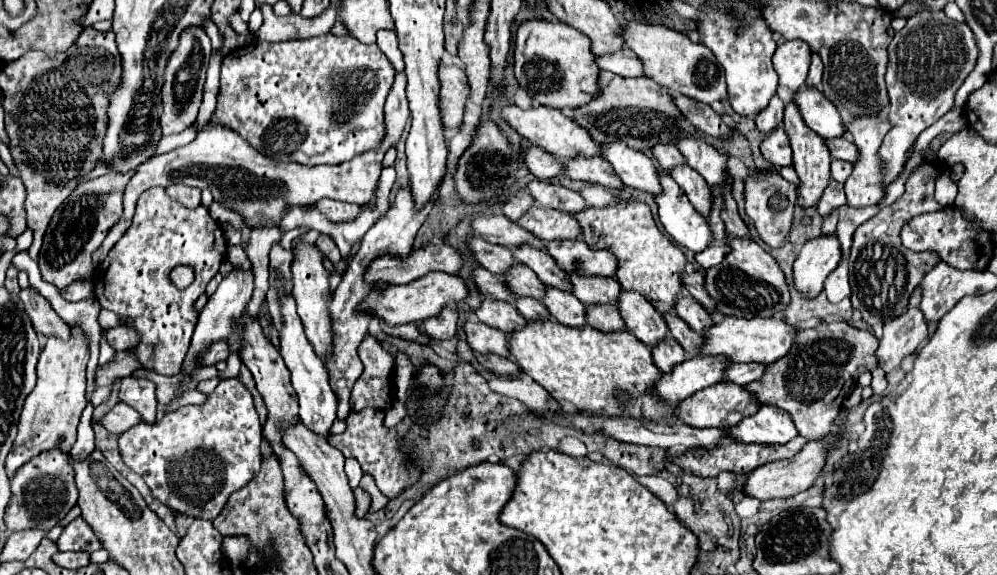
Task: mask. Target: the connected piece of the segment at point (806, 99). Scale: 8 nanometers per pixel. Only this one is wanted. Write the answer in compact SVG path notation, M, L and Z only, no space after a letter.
M799 90L795 102L805 118L805 124L815 130L821 138L841 138L847 134L845 122L839 116L839 110L819 92L819 90Z

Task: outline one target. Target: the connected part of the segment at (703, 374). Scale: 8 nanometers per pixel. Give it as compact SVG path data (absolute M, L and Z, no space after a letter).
M723 356L689 358L689 360L681 362L679 366L675 366L671 374L663 374L663 378L655 384L653 394L665 398L671 404L681 402L681 400L689 398L691 394L721 382L725 378L729 366L731 366L731 360L723 358Z

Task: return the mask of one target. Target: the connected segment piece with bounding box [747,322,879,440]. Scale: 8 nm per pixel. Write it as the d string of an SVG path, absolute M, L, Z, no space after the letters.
M823 322L815 328L801 330L797 348L769 364L765 376L751 382L747 390L755 394L761 404L771 404L793 414L799 434L807 440L821 438L831 430L843 406L843 398L849 394L849 380L855 382L861 372L879 364L875 356L877 346L879 340L869 330L859 330L849 322Z

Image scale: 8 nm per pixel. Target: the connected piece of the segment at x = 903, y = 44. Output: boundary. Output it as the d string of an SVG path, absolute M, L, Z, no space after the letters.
M921 10L907 20L903 30L895 32L895 38L889 44L887 66L887 90L891 98L889 122L893 128L887 132L879 150L879 156L885 162L885 184L895 180L903 170L915 138L953 106L953 96L975 68L977 58L979 46L971 28L965 22L957 22L955 26L955 20L947 18L943 10Z

